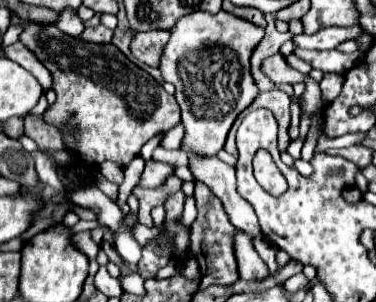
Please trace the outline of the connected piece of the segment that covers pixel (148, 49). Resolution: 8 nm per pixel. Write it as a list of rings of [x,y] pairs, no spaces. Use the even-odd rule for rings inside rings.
[[[170,31],[134,33],[132,43],[130,43],[130,51],[138,61],[142,61],[150,67],[158,67],[158,59],[162,55],[162,49],[164,49],[168,37],[170,37]]]

